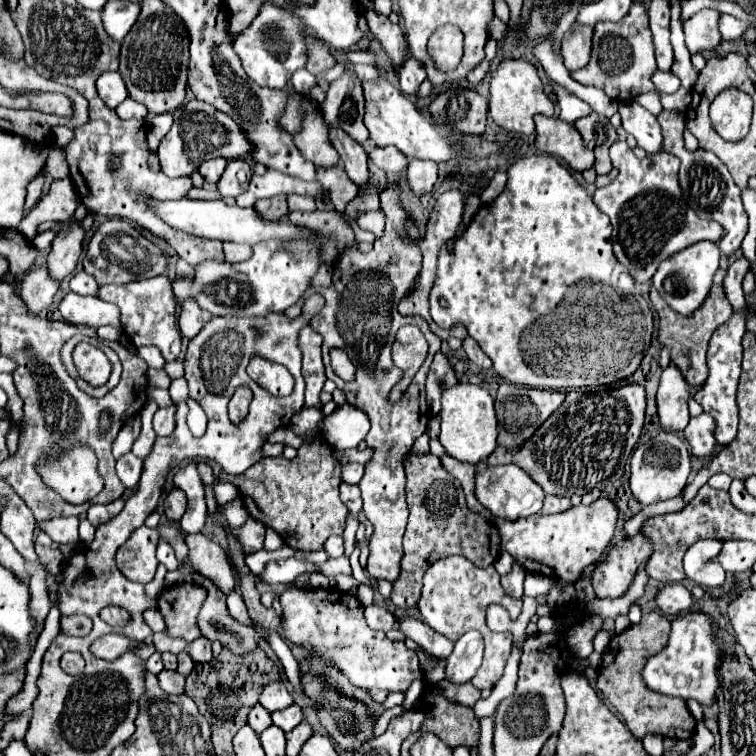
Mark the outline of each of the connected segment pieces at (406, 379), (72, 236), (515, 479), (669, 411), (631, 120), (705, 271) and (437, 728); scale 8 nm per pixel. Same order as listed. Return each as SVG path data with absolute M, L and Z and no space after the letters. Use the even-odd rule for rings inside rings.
M404 325L398 329L394 345L392 345L392 359L394 359L394 365L404 371L404 377L390 391L390 395L388 395L390 403L396 403L402 397L402 393L410 385L412 377L424 363L426 353L428 353L428 343L416 325Z
M68 221L60 227L48 253L48 275L54 281L62 281L76 269L82 253L82 239L84 229L78 225L78 221Z
M486 461L476 463L476 475L474 475L474 495L476 499L494 515L508 521L516 521L520 517L534 515L542 509L544 491L530 479L526 471L522 471L516 465L488 465Z
M668 365L660 377L660 387L656 395L656 405L658 405L658 419L660 427L664 431L684 431L688 425L688 383L684 383L684 377Z
M628 101L628 103L620 103L618 113L622 115L624 131L636 137L638 147L642 147L650 155L660 153L660 143L662 143L660 125L648 109L640 107L636 101Z
M698 241L678 251L676 255L664 259L652 277L652 285L676 313L690 317L692 311L696 311L708 297L710 287L712 287L712 277L718 271L718 261L720 261L720 249L716 247L716 243Z
M430 689L422 693L422 701L426 701L428 711L434 715L434 719L428 719L422 727L422 731L432 731L440 735L450 747L466 743L468 747L478 743L480 723L474 717L472 709L456 705L446 701L444 697L434 697Z

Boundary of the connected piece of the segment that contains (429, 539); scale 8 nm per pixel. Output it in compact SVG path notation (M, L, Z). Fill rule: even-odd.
M410 455L404 463L406 469L406 501L410 509L408 527L404 533L404 557L400 577L392 587L392 601L402 609L412 609L420 601L422 577L428 567L448 555L462 553L476 567L484 569L498 559L500 537L496 525L484 519L480 513L474 513L466 505L466 497L462 485L456 477L452 477L442 461L434 455ZM492 537L492 549L490 549Z

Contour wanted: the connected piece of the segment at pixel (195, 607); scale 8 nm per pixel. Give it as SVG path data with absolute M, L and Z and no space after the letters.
M194 583L176 585L172 591L164 589L158 595L158 611L166 623L166 635L184 639L188 645L202 637L198 627L198 611L206 601L208 591Z

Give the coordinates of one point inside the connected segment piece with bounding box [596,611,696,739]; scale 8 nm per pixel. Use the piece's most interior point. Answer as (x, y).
(643, 711)

